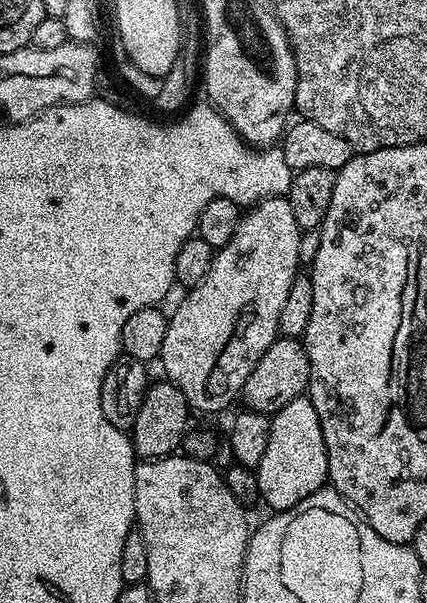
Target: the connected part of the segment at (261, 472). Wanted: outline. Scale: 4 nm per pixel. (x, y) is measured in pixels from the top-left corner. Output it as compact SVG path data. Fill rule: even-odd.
M295 397L286 407L271 414L270 443L256 464L260 501L269 505L269 510L283 511L302 503L314 491L325 488L328 481L328 452L322 439L322 423L318 411L314 411L311 397Z

